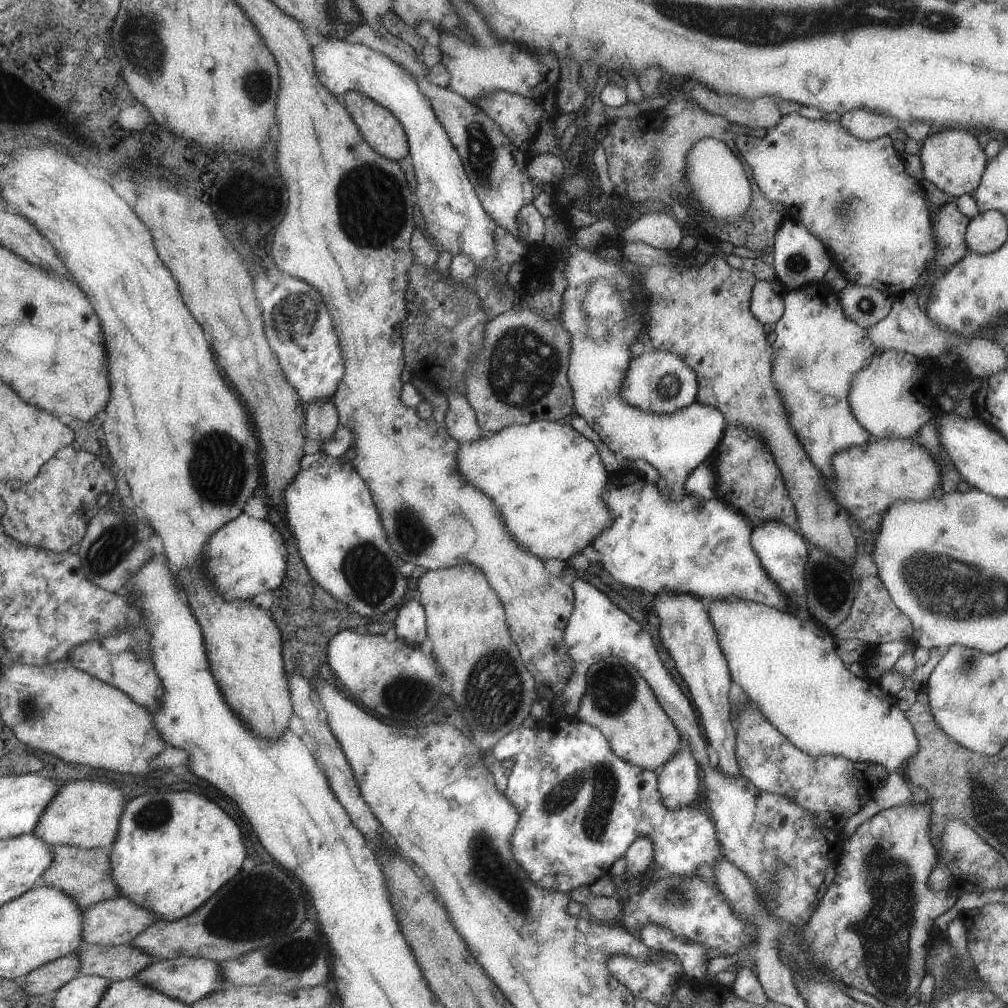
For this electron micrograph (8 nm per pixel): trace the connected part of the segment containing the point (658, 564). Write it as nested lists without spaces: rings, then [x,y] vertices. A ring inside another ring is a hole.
[[[620,467],[607,478],[605,489],[602,490],[602,501],[610,511],[612,526],[602,530],[590,545],[600,554],[598,566],[603,566],[603,570],[619,580],[619,584],[641,588],[653,596],[658,595],[657,592],[675,590],[699,594],[699,598],[729,596],[733,599],[747,599],[777,610],[781,604],[785,604],[789,606],[789,613],[792,615],[805,617],[804,613],[788,604],[786,597],[762,567],[761,559],[750,543],[753,526],[735,507],[723,500],[713,498],[697,503],[685,494],[678,501],[671,501],[658,491],[655,483],[647,482],[631,468]]]

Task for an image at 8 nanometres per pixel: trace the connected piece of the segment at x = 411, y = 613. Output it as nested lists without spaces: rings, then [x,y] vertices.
[[[413,599],[406,602],[396,612],[394,623],[399,638],[417,647],[429,636],[426,608],[420,601]]]

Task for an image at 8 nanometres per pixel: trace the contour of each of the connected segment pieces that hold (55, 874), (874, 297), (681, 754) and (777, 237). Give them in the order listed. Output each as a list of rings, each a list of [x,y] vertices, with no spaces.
[[[55,845],[53,854],[55,854],[55,862],[51,864],[51,868],[47,870],[38,886],[59,888],[71,894],[83,909],[122,896],[121,888],[115,884],[115,876],[113,876],[114,860],[106,851],[101,848],[87,850],[71,845]]]
[[[849,282],[837,292],[837,298],[847,316],[864,329],[885,318],[895,299],[880,290]]]
[[[685,738],[683,746],[673,754],[673,759],[657,771],[656,781],[662,805],[670,811],[695,800],[699,788],[697,760],[691,754],[691,746],[687,746]]]
[[[784,217],[774,234],[774,243],[771,247],[773,254],[772,269],[776,279],[785,286],[786,290],[793,290],[801,285],[819,283],[826,270],[832,265],[833,260],[826,246],[807,227],[801,223]]]

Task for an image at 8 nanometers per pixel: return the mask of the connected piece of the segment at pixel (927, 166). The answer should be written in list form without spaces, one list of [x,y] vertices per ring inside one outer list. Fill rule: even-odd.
[[[952,129],[935,132],[925,138],[919,150],[923,179],[933,183],[945,194],[957,198],[963,193],[971,194],[977,188],[986,162],[983,149],[977,143],[974,134],[969,134],[966,130]]]

